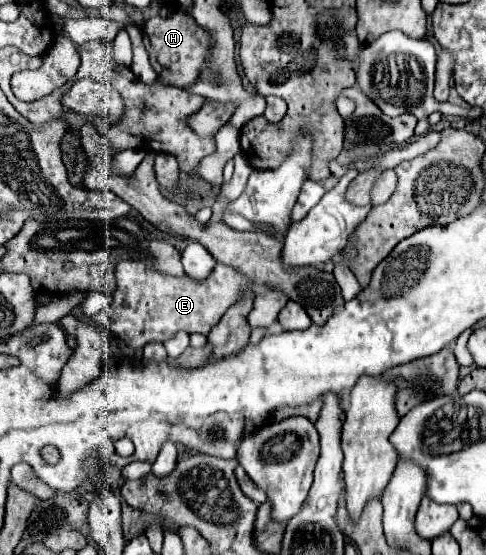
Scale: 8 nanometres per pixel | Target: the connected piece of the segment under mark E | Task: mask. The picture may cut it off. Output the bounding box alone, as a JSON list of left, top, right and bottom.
[95,262,253,348]

